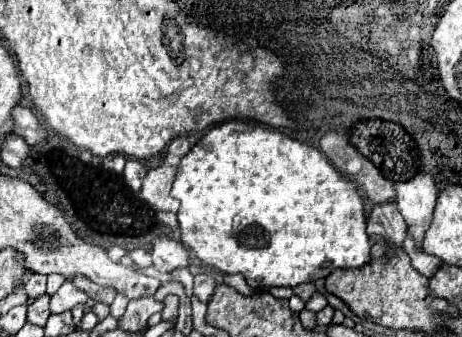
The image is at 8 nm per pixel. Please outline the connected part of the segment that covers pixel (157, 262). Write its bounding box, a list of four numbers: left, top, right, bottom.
[153,236,189,272]

